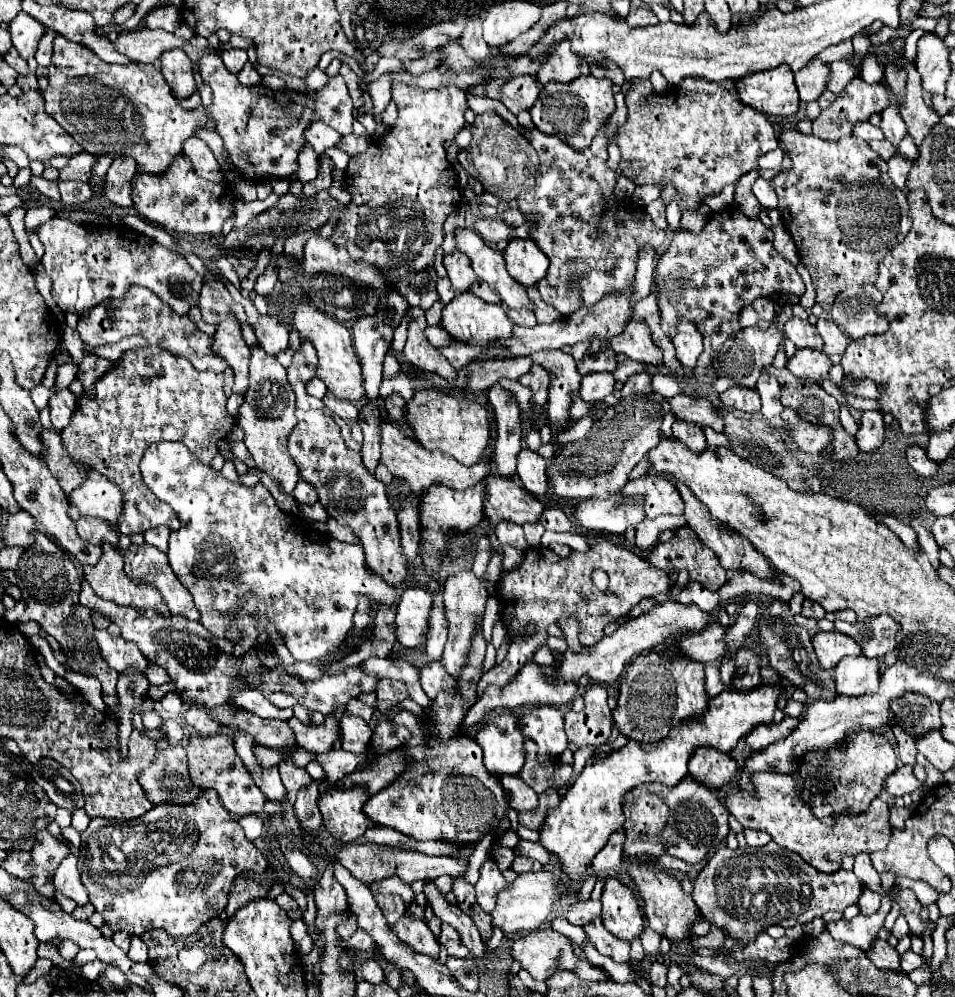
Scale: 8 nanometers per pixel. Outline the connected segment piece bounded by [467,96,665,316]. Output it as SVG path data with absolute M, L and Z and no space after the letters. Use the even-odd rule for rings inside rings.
M467 96L467 104L475 114L489 112L489 110L497 112L505 122L513 124L513 128L517 128L539 154L539 174L535 176L535 180L537 180L535 188L531 192L527 192L525 196L517 196L517 204L525 216L525 222L535 224L529 230L529 238L547 254L547 258L551 262L547 276L541 282L537 282L537 290L539 290L541 298L547 304L551 304L559 314L569 316L569 314L577 312L579 308L591 308L595 302L599 302L609 292L629 288L629 284L633 284L633 280L635 280L637 258L639 258L641 246L649 244L651 248L661 252L665 246L665 230L657 228L651 222L647 212L643 212L643 218L639 220L639 216L631 204L621 204L617 200L617 196L615 196L617 172L607 166L607 158L609 158L607 122L609 122L609 118L601 124L591 146L585 148L583 152L579 152L579 150L573 150L571 146L567 146L565 142L561 142L559 136L553 136L553 134L547 136L547 134L541 134L539 130L525 130L523 126L519 126L515 114L509 112L499 100L483 98L483 96ZM605 276L613 276L615 284L609 284L605 280Z

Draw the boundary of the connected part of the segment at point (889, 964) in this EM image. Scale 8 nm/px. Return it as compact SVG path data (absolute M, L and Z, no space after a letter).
M877 940L873 944L873 948L867 952L867 956L881 970L887 970L887 972L903 972L901 970L901 956L899 956L899 952L895 948L891 948L883 940Z

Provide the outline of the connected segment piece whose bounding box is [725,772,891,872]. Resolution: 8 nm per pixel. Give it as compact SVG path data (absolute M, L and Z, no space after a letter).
M757 773L752 777L753 788L757 788L757 800L741 796L737 788L725 796L725 806L743 824L743 828L753 828L767 832L781 848L797 852L805 862L809 862L819 872L841 870L841 856L855 856L859 852L883 850L891 836L889 826L889 804L883 798L875 798L871 806L857 816L839 816L833 828L819 822L811 810L799 798L801 778L795 774Z

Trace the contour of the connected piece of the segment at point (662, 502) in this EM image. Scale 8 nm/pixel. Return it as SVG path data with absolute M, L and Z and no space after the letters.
M659 476L637 478L637 480L631 480L623 488L625 502L631 502L633 496L637 496L637 494L645 496L647 518L657 518L661 514L683 516L683 500L681 500L677 488Z

